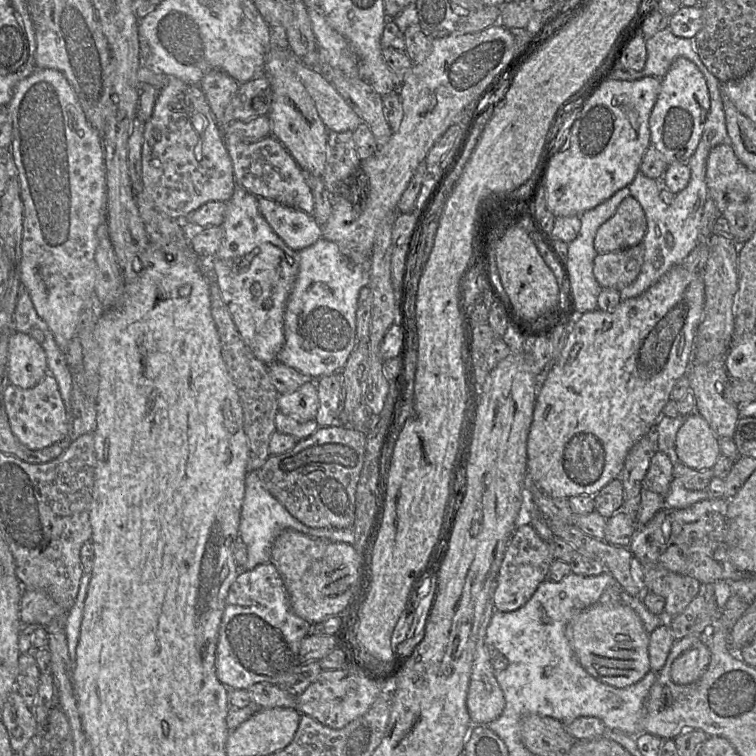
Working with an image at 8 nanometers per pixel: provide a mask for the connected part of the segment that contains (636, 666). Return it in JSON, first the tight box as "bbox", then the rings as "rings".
{"bbox":[566,602,651,688],"rings":[[[597,602],[584,609],[572,618],[566,635],[581,666],[605,684],[624,688],[641,680],[651,670],[649,634],[638,614],[622,602],[614,607]]]}

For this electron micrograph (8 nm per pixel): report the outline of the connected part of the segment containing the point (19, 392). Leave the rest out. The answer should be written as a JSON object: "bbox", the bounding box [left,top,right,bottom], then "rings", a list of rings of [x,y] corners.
{"bbox":[4,373,69,450],"rings":[[[51,373],[34,387],[22,389],[8,384],[4,406],[13,435],[25,447],[41,450],[59,442],[69,441],[69,414],[61,397],[59,385]]]}

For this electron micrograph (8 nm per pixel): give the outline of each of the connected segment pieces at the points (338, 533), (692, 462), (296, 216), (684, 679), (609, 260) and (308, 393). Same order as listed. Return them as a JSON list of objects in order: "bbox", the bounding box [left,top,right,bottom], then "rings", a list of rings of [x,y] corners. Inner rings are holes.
[{"bbox":[239,470,355,570],"rings":[[[257,470],[250,472],[245,480],[245,493],[242,502],[240,521],[239,521],[239,539],[247,548],[247,561],[240,567],[241,570],[251,570],[256,566],[269,563],[271,549],[276,538],[285,530],[295,530],[305,535],[327,539],[332,542],[344,542],[353,545],[355,534],[352,527],[331,528],[309,527],[292,516],[289,511],[275,499],[262,485]]]},{"bbox":[675,411,721,470],"rings":[[[695,411],[679,428],[675,448],[680,462],[695,470],[712,469],[721,454],[719,439]]]},{"bbox":[258,197,322,251],"rings":[[[258,197],[258,206],[272,230],[295,251],[311,246],[322,237],[313,214],[264,197]]]},{"bbox":[671,641,710,685],"rings":[[[707,641],[687,650],[671,665],[671,678],[676,684],[687,685],[697,681],[710,663],[710,650]]]},{"bbox":[593,243,645,291],"rings":[[[641,243],[625,249],[597,254],[593,273],[602,288],[621,291],[638,277],[644,262],[645,249]]]},{"bbox":[278,381,319,420],"rings":[[[307,381],[297,390],[281,394],[278,398],[278,411],[298,420],[315,419],[319,407],[315,381]]]}]

